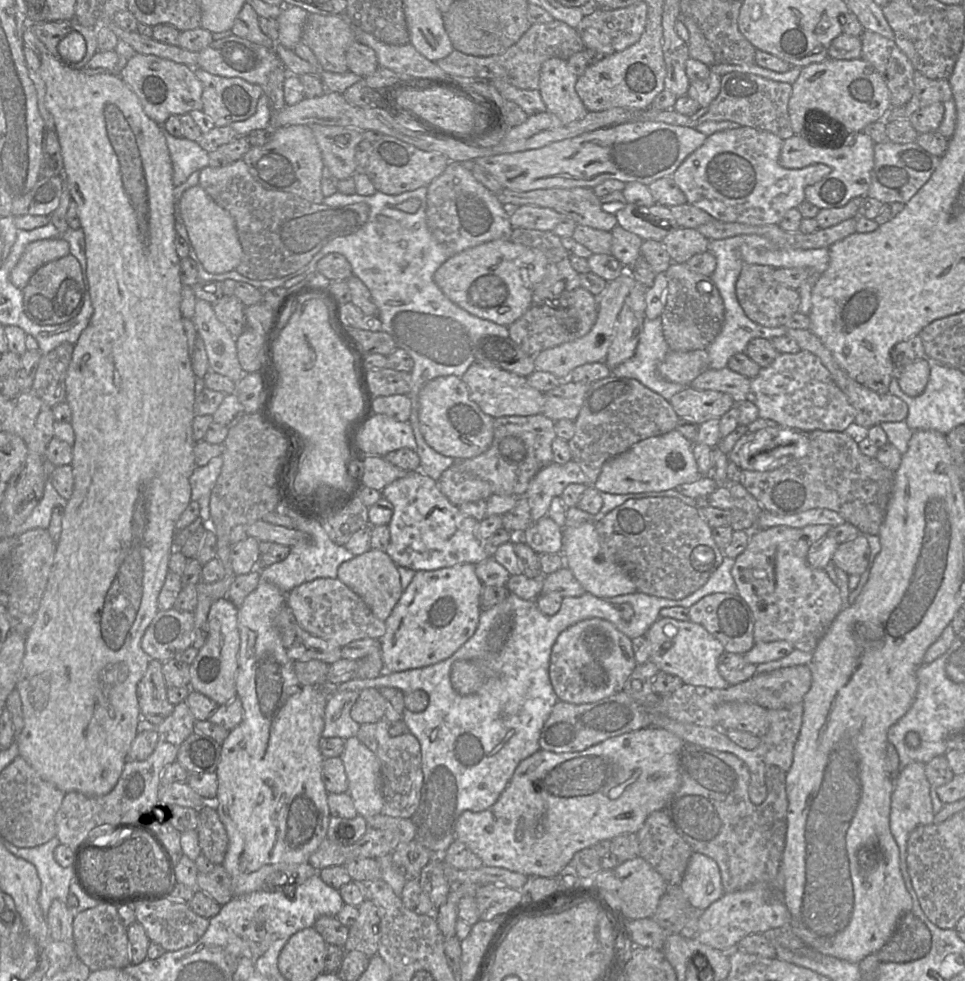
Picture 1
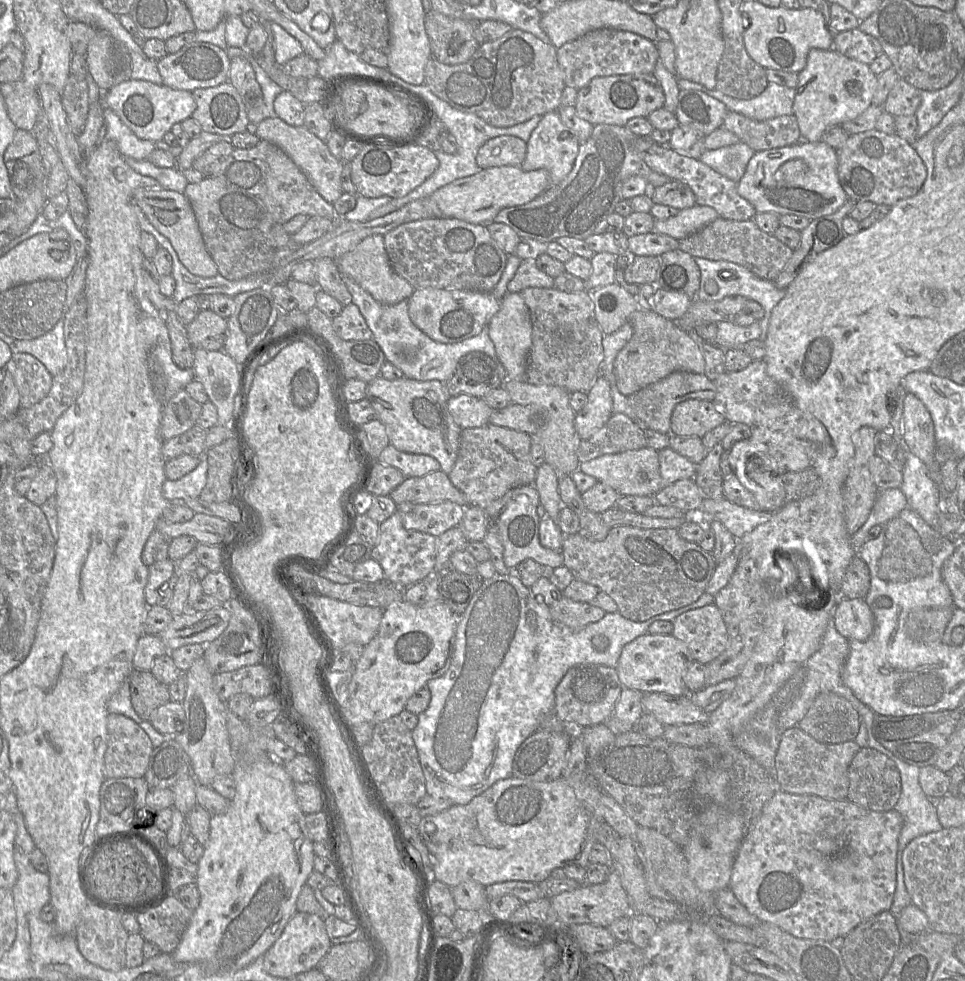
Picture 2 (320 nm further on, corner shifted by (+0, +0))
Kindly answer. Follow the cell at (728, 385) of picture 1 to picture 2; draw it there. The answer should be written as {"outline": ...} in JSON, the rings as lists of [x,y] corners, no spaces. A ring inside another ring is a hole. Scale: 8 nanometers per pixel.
{"outline":[[[678,371],[667,377],[647,385],[639,391],[627,396],[628,403],[635,413],[635,419],[642,429],[655,430],[671,434],[671,417],[677,404],[687,399],[703,399],[713,401],[716,387],[704,373]]]}

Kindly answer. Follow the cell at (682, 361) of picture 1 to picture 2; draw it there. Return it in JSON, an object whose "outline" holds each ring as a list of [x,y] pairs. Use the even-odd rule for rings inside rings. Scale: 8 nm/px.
{"outline":[[[638,308],[630,315],[627,323],[631,324],[633,335],[614,362],[617,388],[623,395],[629,396],[673,372],[705,372],[699,341],[690,332],[681,329],[677,321],[669,320],[652,310]]]}

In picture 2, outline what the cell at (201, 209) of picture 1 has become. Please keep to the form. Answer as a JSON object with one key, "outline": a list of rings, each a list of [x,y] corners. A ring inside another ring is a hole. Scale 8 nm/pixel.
{"outline":[[[138,188],[133,193],[133,202],[142,209],[150,223],[170,240],[180,261],[190,273],[202,278],[214,277],[219,273],[205,246],[192,206],[184,193]]]}

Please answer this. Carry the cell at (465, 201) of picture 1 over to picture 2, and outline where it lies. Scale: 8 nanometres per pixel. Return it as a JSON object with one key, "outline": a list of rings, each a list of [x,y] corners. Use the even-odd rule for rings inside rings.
{"outline":[[[426,218],[404,223],[385,234],[384,243],[392,268],[414,289],[433,287],[445,290],[492,292],[504,272],[509,256],[491,237],[487,226],[454,218]]]}

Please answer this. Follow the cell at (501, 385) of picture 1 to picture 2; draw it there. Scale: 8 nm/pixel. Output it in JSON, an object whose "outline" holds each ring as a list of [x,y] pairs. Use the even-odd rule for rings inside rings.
{"outline":[[[469,394],[452,396],[447,405],[455,423],[462,429],[477,428],[489,423],[493,412],[482,398]]]}

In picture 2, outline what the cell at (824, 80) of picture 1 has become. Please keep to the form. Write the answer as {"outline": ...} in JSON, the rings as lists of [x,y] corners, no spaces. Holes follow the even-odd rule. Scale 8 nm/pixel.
{"outline":[[[834,48],[811,49],[805,67],[798,73],[793,101],[793,114],[797,118],[801,139],[813,133],[817,142],[821,141],[821,132],[816,130],[821,118],[829,117],[831,126],[835,126],[859,116],[872,104],[877,84],[878,77],[869,64],[848,58]]]}

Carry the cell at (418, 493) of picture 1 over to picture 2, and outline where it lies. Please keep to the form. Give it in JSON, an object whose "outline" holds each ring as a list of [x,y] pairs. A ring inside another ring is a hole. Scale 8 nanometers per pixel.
{"outline":[[[394,512],[379,525],[378,540],[372,549],[371,557],[382,567],[384,580],[401,588],[407,588],[433,573],[436,563],[436,537],[405,529],[399,513]]]}

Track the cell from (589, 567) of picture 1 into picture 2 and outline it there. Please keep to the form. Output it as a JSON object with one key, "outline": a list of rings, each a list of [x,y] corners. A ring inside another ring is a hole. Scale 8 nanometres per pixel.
{"outline":[[[547,462],[542,463],[537,470],[533,485],[538,491],[540,503],[549,517],[558,524],[558,516],[562,505],[559,494],[559,474]]]}

